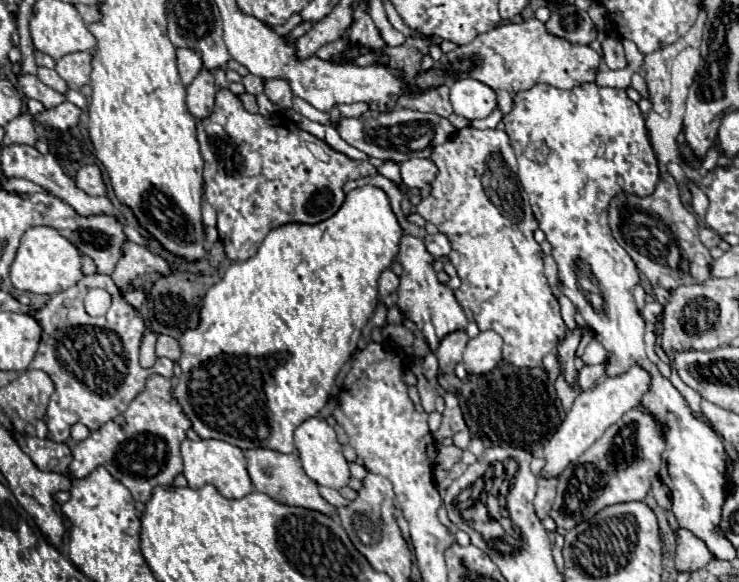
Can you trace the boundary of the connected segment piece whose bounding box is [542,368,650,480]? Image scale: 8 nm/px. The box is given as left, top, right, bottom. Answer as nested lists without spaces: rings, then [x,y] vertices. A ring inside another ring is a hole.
[[[630,368],[630,372],[614,378],[606,378],[600,384],[596,384],[590,390],[584,390],[576,396],[570,412],[566,414],[566,420],[560,424],[556,434],[550,438],[550,442],[544,448],[544,468],[542,468],[542,478],[558,478],[568,464],[578,460],[578,456],[590,448],[604,432],[608,426],[618,422],[624,412],[632,410],[638,406],[638,400],[642,398],[642,392],[650,388],[650,374],[644,368]]]

